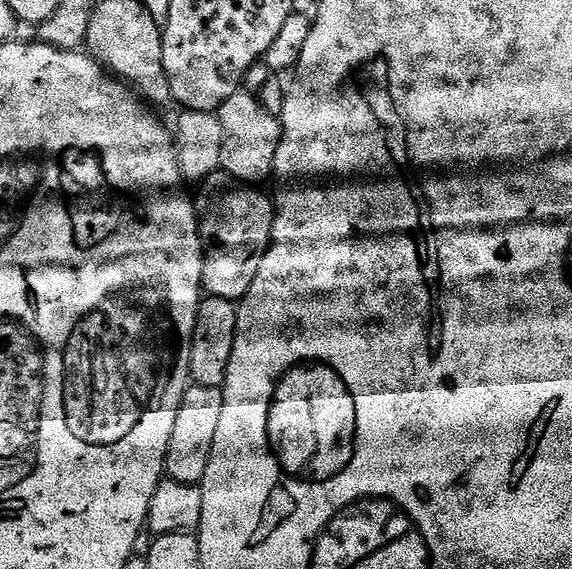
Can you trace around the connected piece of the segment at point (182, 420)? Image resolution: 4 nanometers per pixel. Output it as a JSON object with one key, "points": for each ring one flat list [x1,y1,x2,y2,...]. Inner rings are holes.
{"points":[[189,386,174,421,174,433,170,433,170,445,164,458,167,478,179,483,204,482,206,465,210,465,210,453,214,445,214,433,218,433,218,420,222,417,224,392,219,387]]}

